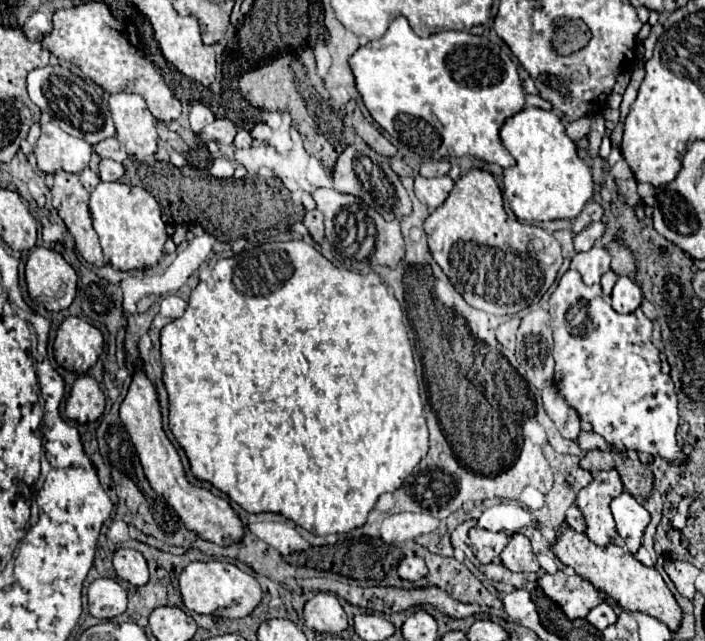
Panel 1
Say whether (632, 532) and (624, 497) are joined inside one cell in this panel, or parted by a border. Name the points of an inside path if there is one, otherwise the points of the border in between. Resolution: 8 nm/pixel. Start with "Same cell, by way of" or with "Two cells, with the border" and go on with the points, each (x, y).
Same cell, by way of (629, 523)

